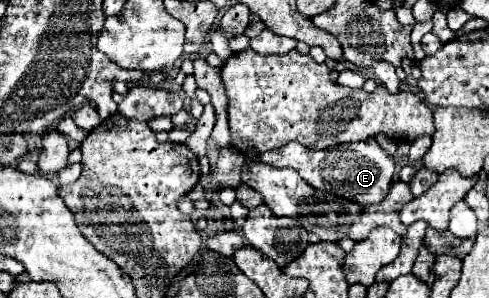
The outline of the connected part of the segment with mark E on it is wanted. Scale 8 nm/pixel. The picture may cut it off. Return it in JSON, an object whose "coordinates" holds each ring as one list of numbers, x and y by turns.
{"coordinates":[[375,139,359,141,359,143,345,143,325,151,309,151,301,143,293,141,283,145,281,149,267,151,259,157,263,163,273,163,275,167,291,167,295,169,311,187,335,193,347,201,359,205,381,203,385,199,395,173,395,163,389,153,385,153]]}

